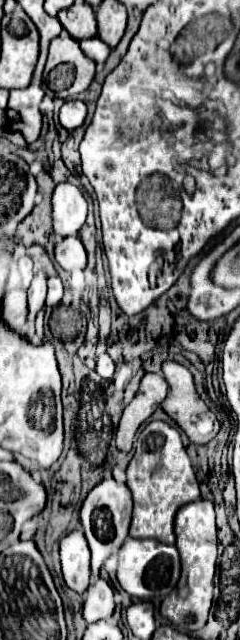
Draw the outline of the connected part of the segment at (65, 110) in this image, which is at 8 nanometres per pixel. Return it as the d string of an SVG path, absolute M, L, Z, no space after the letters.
M67 101L60 108L59 121L67 131L73 131L83 125L85 115L87 115L87 107L83 101Z

